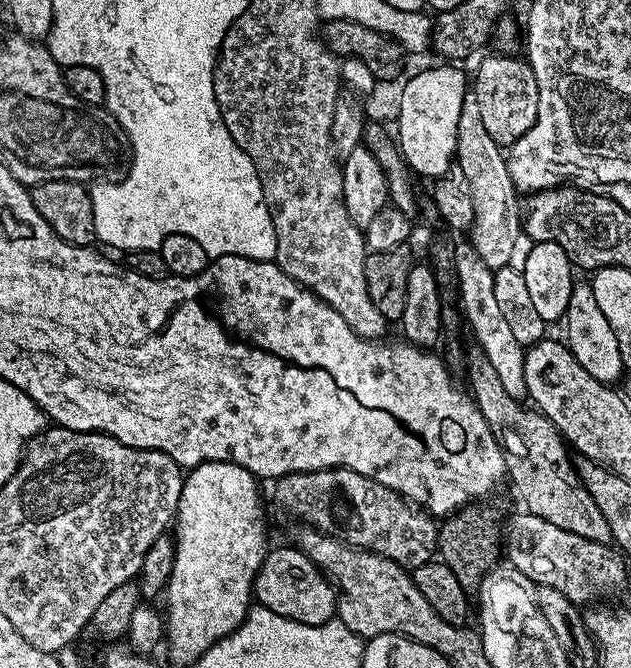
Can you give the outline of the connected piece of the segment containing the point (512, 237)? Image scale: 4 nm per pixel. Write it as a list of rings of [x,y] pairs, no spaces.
[[[471,94],[464,97],[462,114],[458,114],[454,160],[462,174],[466,174],[470,199],[474,202],[474,218],[470,229],[472,249],[493,270],[509,267],[514,242],[522,238],[522,200],[515,182],[510,178],[505,149],[496,144],[494,138],[490,138],[482,123],[478,102]]]

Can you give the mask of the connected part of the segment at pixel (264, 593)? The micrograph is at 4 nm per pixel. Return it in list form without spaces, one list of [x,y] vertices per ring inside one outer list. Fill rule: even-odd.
[[[289,546],[289,548],[273,547],[268,555],[264,557],[262,566],[256,575],[254,600],[259,607],[269,608],[275,614],[280,614],[284,618],[294,619],[310,626],[318,626],[319,624],[326,623],[327,620],[331,620],[336,616],[336,589],[316,569],[314,562],[310,562],[308,555],[295,546]]]

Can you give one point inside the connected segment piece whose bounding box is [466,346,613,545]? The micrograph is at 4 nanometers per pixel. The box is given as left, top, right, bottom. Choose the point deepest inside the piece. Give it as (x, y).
(550, 487)

